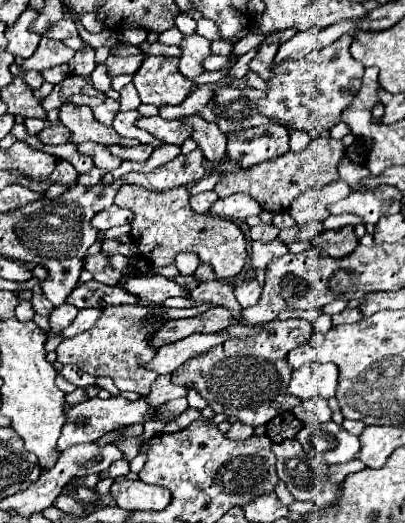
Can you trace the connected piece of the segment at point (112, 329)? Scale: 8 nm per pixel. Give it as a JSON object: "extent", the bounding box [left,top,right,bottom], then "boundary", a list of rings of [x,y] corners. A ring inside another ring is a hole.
{"extent":[57,306,163,396],"boundary":[[[105,306],[103,314],[99,316],[99,322],[95,326],[75,338],[63,340],[57,348],[57,362],[61,364],[75,364],[83,372],[91,376],[109,376],[113,378],[115,386],[119,390],[131,390],[141,396],[145,396],[151,390],[151,384],[155,382],[157,374],[149,372],[145,364],[155,356],[155,348],[149,346],[147,332],[151,332],[151,326],[157,322],[157,316],[163,314],[161,306]],[[151,314],[149,322],[143,324],[143,318]]]}

